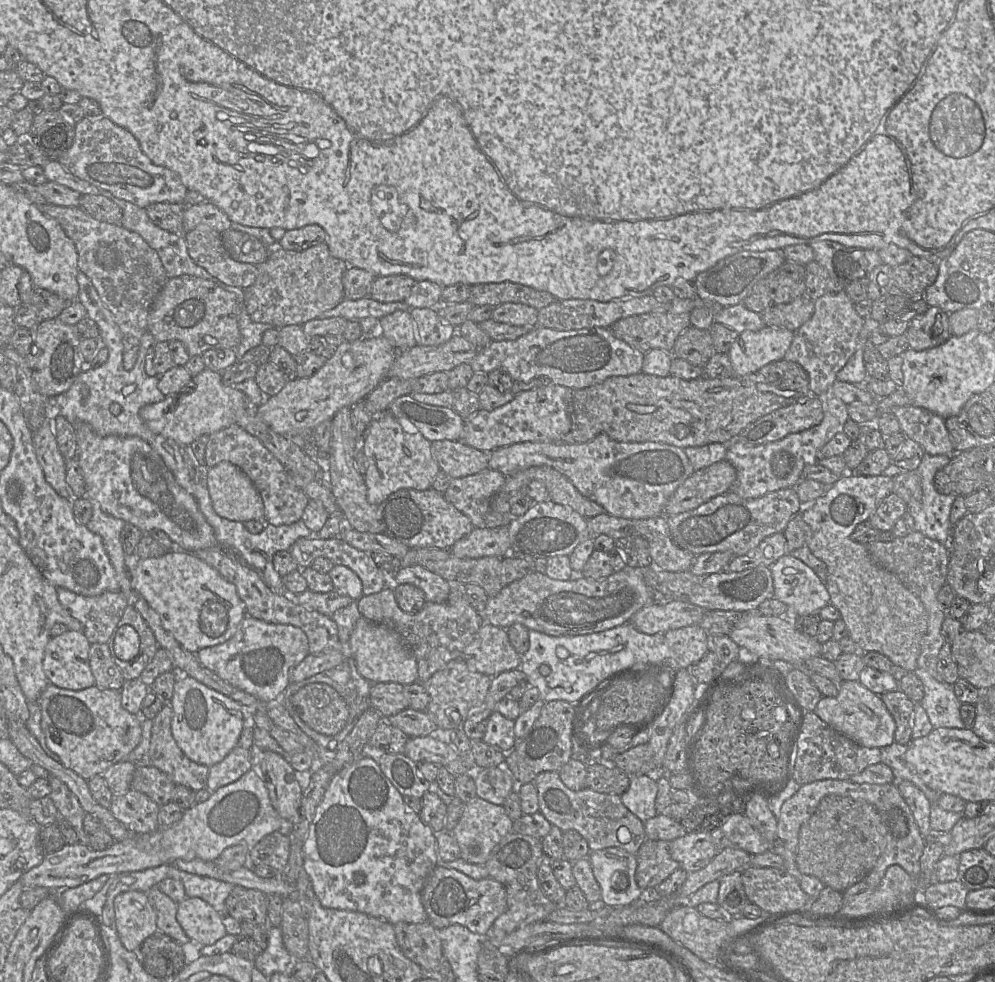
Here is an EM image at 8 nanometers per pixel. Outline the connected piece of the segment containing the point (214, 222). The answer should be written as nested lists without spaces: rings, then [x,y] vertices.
[[[205,201],[194,205],[184,204],[183,232],[198,225],[207,225],[219,233],[231,228],[228,215],[214,203]]]

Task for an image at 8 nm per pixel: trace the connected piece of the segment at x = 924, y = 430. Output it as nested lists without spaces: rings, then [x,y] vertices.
[[[912,405],[895,407],[891,413],[897,418],[906,437],[917,442],[925,453],[930,455],[955,453],[945,419],[939,415]]]

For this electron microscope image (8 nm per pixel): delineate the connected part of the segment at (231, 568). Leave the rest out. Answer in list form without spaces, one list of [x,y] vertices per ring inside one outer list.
[[[220,547],[205,548],[190,552],[232,583],[246,609],[246,615],[274,624],[290,624],[304,631],[308,638],[309,654],[318,654],[324,650],[337,650],[345,653],[345,647],[338,637],[336,623],[328,615],[307,609],[284,597],[274,593],[263,581],[261,575],[237,558],[233,558],[225,549]]]

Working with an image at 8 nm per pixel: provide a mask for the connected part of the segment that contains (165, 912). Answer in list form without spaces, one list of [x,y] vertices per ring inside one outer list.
[[[153,886],[147,896],[157,916],[157,928],[161,932],[175,939],[181,945],[187,944],[191,939],[177,921],[178,903],[163,893],[157,886]]]

